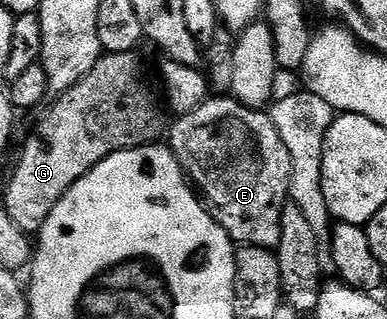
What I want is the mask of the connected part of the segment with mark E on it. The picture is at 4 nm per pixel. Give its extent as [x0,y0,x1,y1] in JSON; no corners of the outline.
[168,97,292,248]

